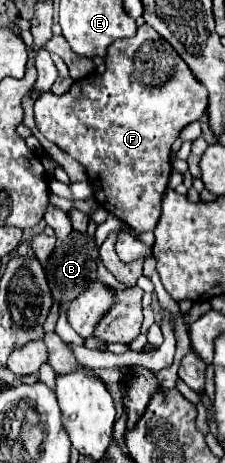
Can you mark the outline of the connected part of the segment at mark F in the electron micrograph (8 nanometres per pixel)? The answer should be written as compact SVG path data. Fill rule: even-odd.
M148 25L138 27L136 35L130 39L114 41L106 51L104 65L104 73L92 73L90 77L74 81L70 91L64 95L54 95L52 91L42 93L34 101L36 127L48 141L62 147L86 169L94 199L106 211L138 233L152 231L160 219L160 203L172 173L170 147L188 123L198 121L204 115L206 91L202 85L198 85L196 77L172 49L172 45Z

